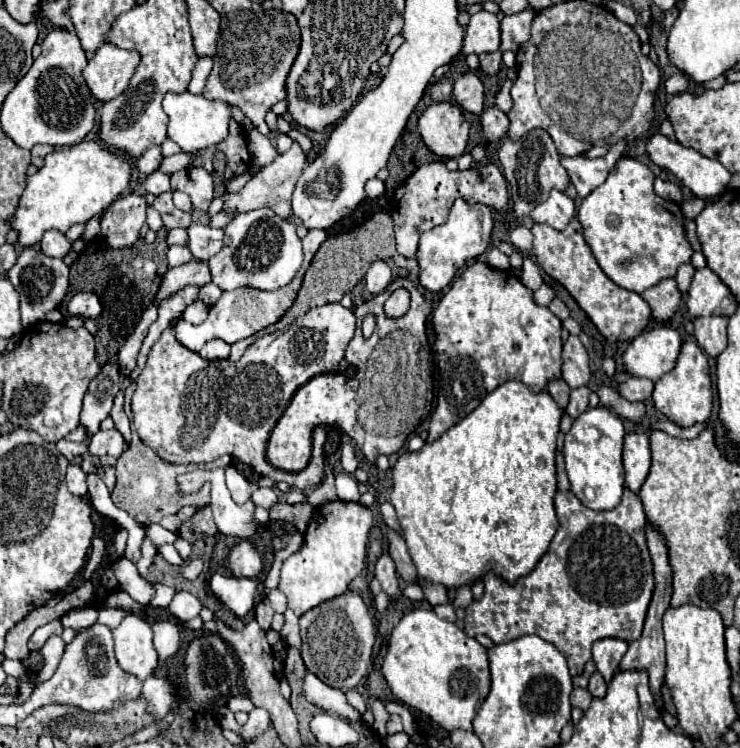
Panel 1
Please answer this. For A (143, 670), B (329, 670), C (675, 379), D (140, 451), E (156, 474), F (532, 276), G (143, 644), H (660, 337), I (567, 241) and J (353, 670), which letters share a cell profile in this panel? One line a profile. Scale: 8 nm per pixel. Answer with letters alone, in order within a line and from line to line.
A G
B J
C
D E
F
H
I

